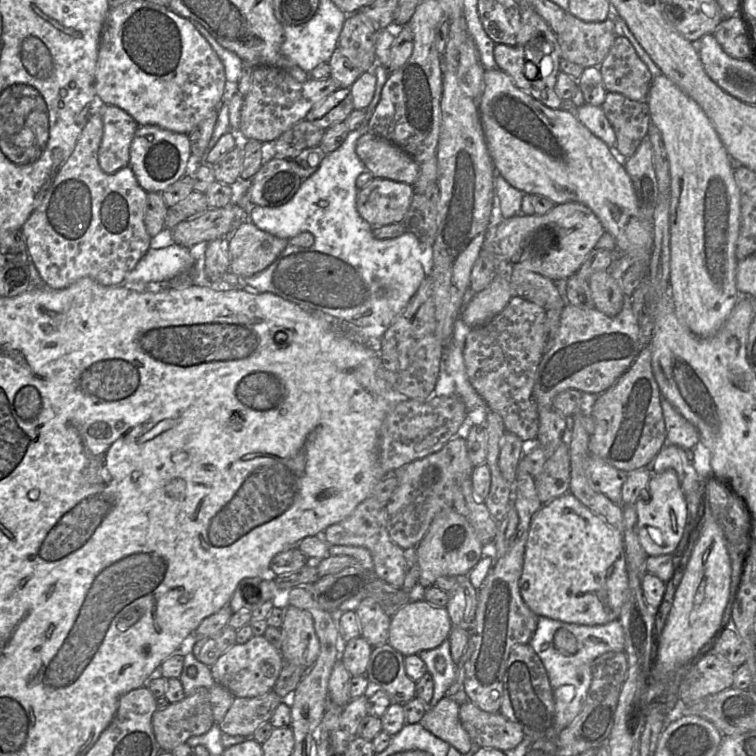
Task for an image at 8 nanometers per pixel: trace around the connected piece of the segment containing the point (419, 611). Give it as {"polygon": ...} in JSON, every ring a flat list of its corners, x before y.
{"polygon":[[425,600,409,602,392,617,388,643,403,656,418,655,423,650,434,649,448,639,452,624,446,607,436,607]]}

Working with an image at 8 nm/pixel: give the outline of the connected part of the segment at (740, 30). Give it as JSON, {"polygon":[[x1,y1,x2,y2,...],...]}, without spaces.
{"polygon":[[736,16,725,17,715,28,714,37,729,56,735,59,746,59,749,53,744,27]]}

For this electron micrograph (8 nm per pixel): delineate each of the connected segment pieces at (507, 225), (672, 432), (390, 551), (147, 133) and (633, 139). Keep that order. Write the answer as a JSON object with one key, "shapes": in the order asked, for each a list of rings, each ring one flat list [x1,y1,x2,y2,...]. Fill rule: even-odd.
{"shapes":[[[568,202,555,205,544,215,520,214,502,219,496,226,496,246,512,265,521,265,555,281,577,274,604,233,605,229,590,208]],[[663,396,661,407,665,421,667,444,689,450,700,442,696,427,686,420]],[[368,497,347,518,327,527,322,537,329,545,366,548,372,556,372,570,377,576,388,584,401,588,405,578,405,550,395,544,389,536,386,521,386,505,373,497]],[[143,125,138,126,131,142,129,166,137,182,147,193,161,193,187,173,190,157,187,134,175,133,154,125]],[[607,92,601,107,615,131,616,148,626,158,631,157,648,134,651,120,647,102]]]}

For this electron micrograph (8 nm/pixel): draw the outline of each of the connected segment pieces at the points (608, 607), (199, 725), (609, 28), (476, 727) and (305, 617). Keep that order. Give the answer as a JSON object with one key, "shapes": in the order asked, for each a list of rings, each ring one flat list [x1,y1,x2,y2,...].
{"shapes":[[[570,492,552,499,532,517,519,588,527,607,539,617,589,626,618,619,628,590,622,535]],[[198,688,179,702,170,703,164,710,156,710,152,717,152,728,161,751,172,751,193,736,207,733,214,725,209,689]],[[567,11,556,37,561,51,561,59,578,64,583,68,599,68,617,37,617,27,609,18,603,22,584,22]],[[470,701,460,705,459,719,472,742,479,747,510,753,525,736,519,724,499,712,485,712]],[[288,606,285,609,280,632,279,651,284,662,310,669,320,651,320,643,311,614,306,610]]]}

